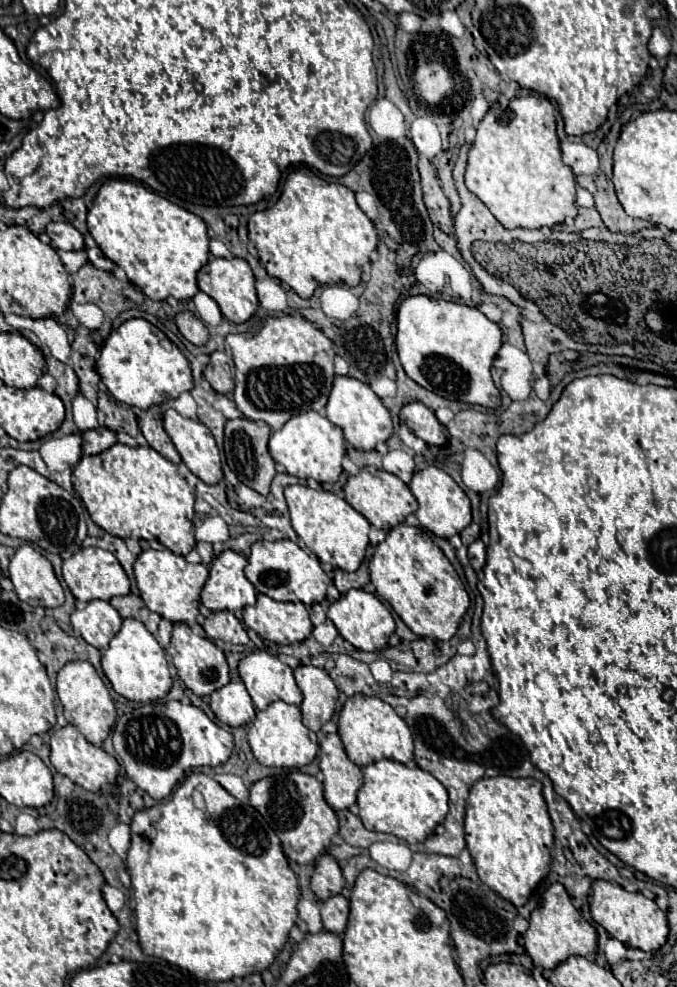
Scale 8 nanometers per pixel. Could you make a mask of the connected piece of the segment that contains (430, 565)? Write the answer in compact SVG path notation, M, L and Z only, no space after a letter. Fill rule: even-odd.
M407 524L395 526L387 538L377 544L369 562L369 572L377 594L391 604L399 618L417 636L429 636L435 640L453 638L459 620L469 608L469 596L461 578L425 528Z

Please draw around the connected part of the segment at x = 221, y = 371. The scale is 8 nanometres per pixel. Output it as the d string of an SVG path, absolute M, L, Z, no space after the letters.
M213 352L211 362L203 368L203 378L211 384L211 388L219 394L233 392L233 358L225 352Z

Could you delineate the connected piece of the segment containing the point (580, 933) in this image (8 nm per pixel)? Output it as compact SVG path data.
M551 884L543 894L543 904L531 912L529 930L525 932L525 950L535 966L557 968L571 956L593 958L597 952L597 930L589 924L581 912L571 904L571 896L561 884Z

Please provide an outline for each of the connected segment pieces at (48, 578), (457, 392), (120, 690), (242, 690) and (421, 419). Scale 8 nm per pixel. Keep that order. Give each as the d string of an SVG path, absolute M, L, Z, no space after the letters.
M29 544L15 550L9 564L9 578L19 600L33 608L59 608L65 602L63 588L53 572L51 562Z
M409 296L397 310L397 352L405 374L437 396L499 408L499 390L491 378L491 364L503 344L499 326L477 308L443 298Z
M135 618L123 620L123 626L111 640L109 648L103 650L101 664L113 690L131 702L155 702L163 698L173 686L165 650L159 646L153 634L145 628L145 624L141 624Z
M229 682L215 690L209 706L215 718L229 726L245 726L255 718L255 706L243 682Z
M409 402L401 408L401 422L429 446L443 446L447 442L447 430L435 418L435 412L421 402Z

